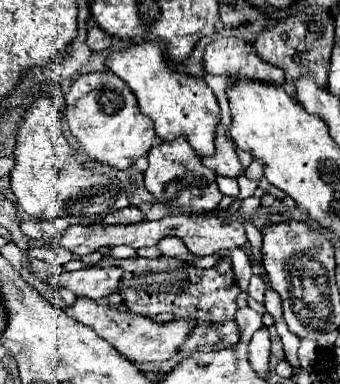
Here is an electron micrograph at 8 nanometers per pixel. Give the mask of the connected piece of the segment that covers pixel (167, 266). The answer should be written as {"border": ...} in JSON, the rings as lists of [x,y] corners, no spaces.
{"border":[[[131,257],[131,259],[101,259],[101,267],[119,267],[123,271],[119,279],[119,295],[123,297],[123,309],[129,313],[137,313],[143,317],[149,317],[157,323],[169,323],[175,319],[195,319],[197,325],[191,329],[187,335],[187,341],[183,349],[171,359],[171,361],[181,361],[193,351],[213,351],[213,349],[223,349],[223,347],[233,347],[239,341],[239,327],[235,323],[235,297],[241,293],[239,283],[231,271],[231,259],[225,257],[223,263],[217,263],[211,269],[197,269],[189,263],[183,263],[179,259],[171,257],[155,257],[155,259],[145,259],[145,257]]]}

